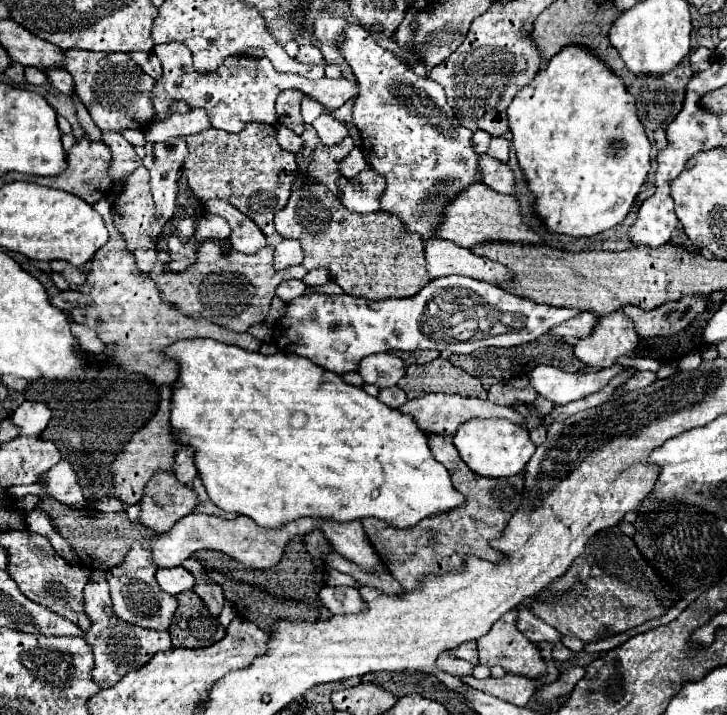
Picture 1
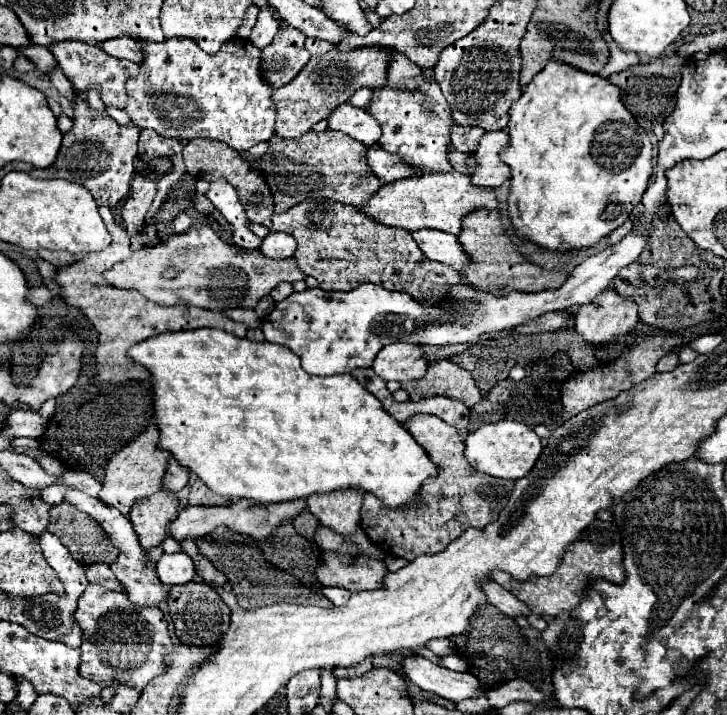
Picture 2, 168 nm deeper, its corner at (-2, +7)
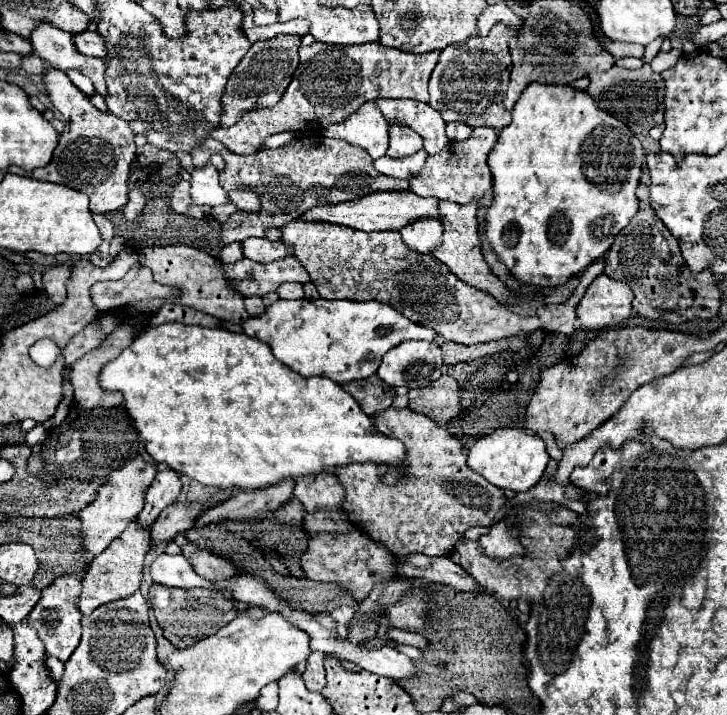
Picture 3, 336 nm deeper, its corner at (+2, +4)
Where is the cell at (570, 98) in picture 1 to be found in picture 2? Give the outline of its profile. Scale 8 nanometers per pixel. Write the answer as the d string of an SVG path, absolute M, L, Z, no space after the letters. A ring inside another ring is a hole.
M550 60L546 64L546 68L536 74L532 78L532 82L522 90L522 96L516 104L512 104L510 108L510 122L508 122L508 136L510 142L508 146L500 152L500 158L504 164L508 164L510 168L510 196L508 196L508 218L512 222L512 232L522 238L528 240L540 248L546 250L554 250L554 252L574 252L574 250L582 250L582 248L592 248L598 244L598 240L602 240L604 236L608 236L610 232L614 232L618 226L622 226L628 216L632 214L634 206L640 204L642 194L648 188L648 182L652 178L652 142L648 138L648 134L636 124L636 120L632 118L632 114L624 108L624 104L620 102L620 94L618 88L614 84L608 84L606 78L600 78L596 74L586 74L580 72L572 66L560 64L556 60Z

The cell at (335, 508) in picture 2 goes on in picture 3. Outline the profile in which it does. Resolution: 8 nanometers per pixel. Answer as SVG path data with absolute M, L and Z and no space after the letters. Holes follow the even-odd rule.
M326 471L324 475L316 475L314 479L300 479L294 487L294 495L308 513L314 513L324 507L342 507L346 491L338 483L336 475Z

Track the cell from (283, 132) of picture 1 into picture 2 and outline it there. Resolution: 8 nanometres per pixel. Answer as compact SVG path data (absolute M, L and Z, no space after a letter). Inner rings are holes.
M306 132L300 138L272 136L268 152L254 162L256 170L266 178L274 198L274 212L286 212L302 200L328 198L350 206L360 206L384 184L370 168L366 158L368 148L340 132Z

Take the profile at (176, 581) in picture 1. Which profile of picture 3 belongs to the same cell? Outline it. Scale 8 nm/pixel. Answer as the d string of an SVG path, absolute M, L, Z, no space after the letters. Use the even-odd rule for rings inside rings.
M162 553L152 563L152 579L166 587L201 587L216 590L212 582L200 579L200 575L194 573L192 565L184 555L166 555Z

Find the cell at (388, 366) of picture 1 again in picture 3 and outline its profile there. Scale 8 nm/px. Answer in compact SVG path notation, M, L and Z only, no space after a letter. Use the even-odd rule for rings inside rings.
M404 341L402 345L396 345L392 351L388 351L378 367L378 377L384 379L390 387L426 387L440 375L442 355L436 341ZM406 371L408 379L404 377Z

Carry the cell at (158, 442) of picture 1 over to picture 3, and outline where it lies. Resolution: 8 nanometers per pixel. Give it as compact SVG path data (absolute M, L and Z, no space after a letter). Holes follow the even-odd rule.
M136 455L124 467L114 469L108 475L108 481L98 489L96 499L78 513L78 517L82 519L82 535L84 535L84 547L86 547L82 561L88 561L88 559L92 561L96 555L100 555L128 527L128 523L142 511L146 489L154 481L156 473L158 471L154 463L144 461L142 455Z

